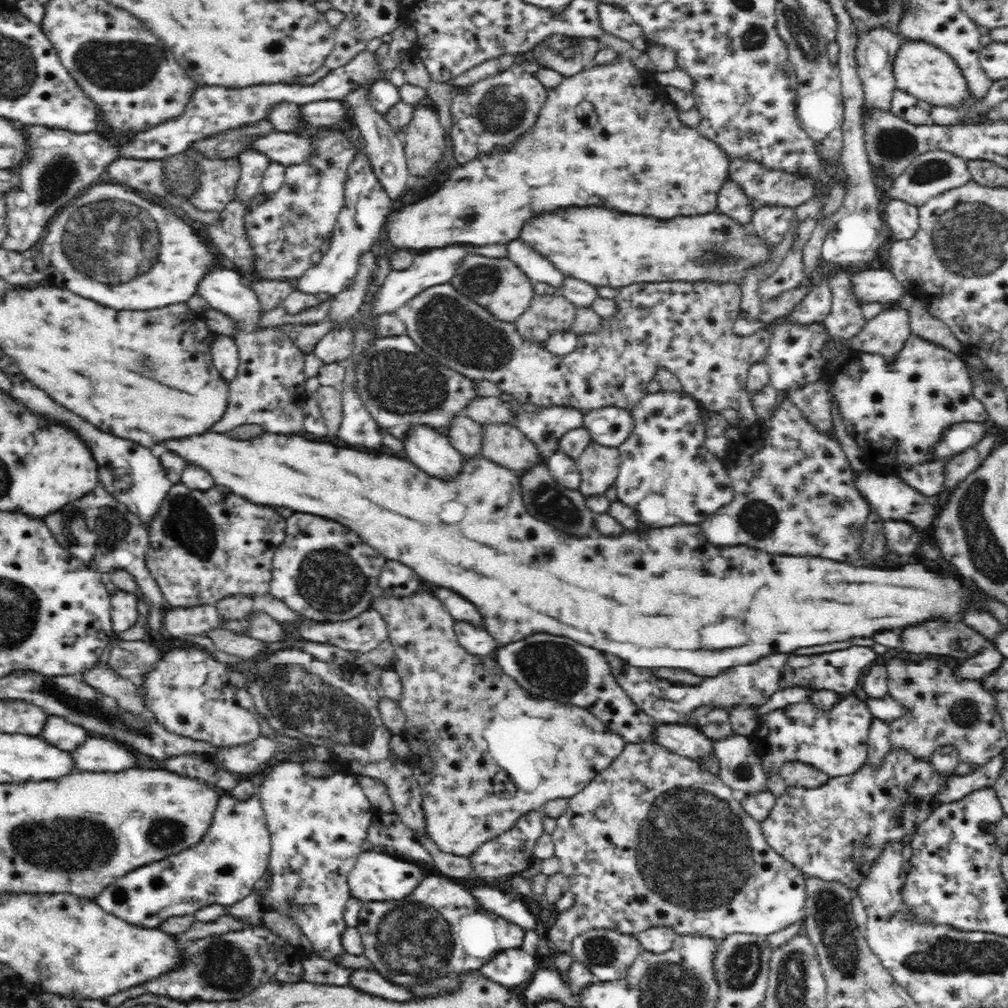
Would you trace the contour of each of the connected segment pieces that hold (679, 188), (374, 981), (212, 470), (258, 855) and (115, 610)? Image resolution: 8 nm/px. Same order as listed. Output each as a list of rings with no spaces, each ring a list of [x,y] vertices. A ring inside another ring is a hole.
[[[618,54],[612,62],[596,63],[582,70],[579,74],[566,76],[565,80],[557,88],[550,89],[548,99],[544,102],[540,110],[540,118],[537,119],[536,126],[524,134],[515,146],[504,153],[493,153],[486,157],[478,158],[476,161],[464,165],[453,165],[449,173],[449,179],[442,184],[436,192],[426,198],[416,199],[416,204],[408,206],[395,205],[388,213],[385,220],[384,230],[388,230],[388,238],[396,248],[446,248],[452,244],[474,244],[474,246],[488,246],[488,244],[504,243],[514,240],[514,234],[518,234],[518,226],[522,226],[522,218],[526,214],[534,214],[534,210],[550,210],[550,206],[570,206],[570,202],[578,202],[578,206],[598,205],[612,207],[618,211],[630,214],[643,214],[657,219],[671,219],[676,217],[697,216],[710,214],[717,211],[718,194],[722,184],[727,180],[727,170],[730,160],[719,146],[709,138],[703,137],[695,128],[687,127],[680,122],[678,113],[680,112],[676,104],[668,100],[665,87],[656,80],[656,72],[642,70],[638,68],[628,56]],[[580,102],[590,102],[594,112],[598,112],[598,122],[586,124],[580,118],[576,118],[574,108]]]
[[[366,968],[350,969],[348,983],[355,990],[378,996],[378,998],[386,998],[386,1000],[392,1000],[392,1002],[402,1002],[404,1004],[404,1002],[412,1002],[412,1000],[420,998],[420,996],[412,994],[408,988],[396,986],[377,971],[366,970]]]
[[[202,432],[202,434],[192,434],[186,438],[170,438],[160,442],[166,450],[178,454],[192,466],[204,468],[220,486],[228,486],[234,494],[248,498],[250,502],[266,504],[266,506],[290,506],[296,512],[308,512],[308,514],[322,514],[326,518],[334,518],[342,524],[346,524],[352,531],[362,538],[363,542],[370,542],[376,550],[380,550],[387,560],[402,562],[405,566],[410,566],[416,570],[418,576],[424,580],[438,584],[438,586],[454,586],[460,594],[466,594],[480,610],[486,614],[484,628],[495,639],[499,645],[518,642],[526,638],[528,634],[534,634],[538,630],[546,630],[550,634],[562,634],[568,636],[576,642],[582,642],[586,646],[594,646],[602,652],[610,652],[614,656],[624,658],[632,666],[646,666],[646,668],[656,668],[656,666],[674,666],[674,668],[686,668],[698,676],[706,674],[722,674],[722,670],[730,666],[738,666],[742,662],[756,662],[758,658],[764,656],[764,630],[766,630],[766,654],[774,652],[792,652],[796,648],[804,646],[816,646],[816,644],[828,644],[828,642],[838,642],[838,640],[848,640],[852,636],[870,636],[872,632],[884,630],[884,628],[898,628],[898,626],[908,626],[910,622],[922,622],[926,614],[958,614],[960,612],[960,596],[966,592],[954,578],[948,576],[938,576],[928,572],[922,564],[914,566],[902,566],[900,570],[876,570],[876,568],[856,568],[852,564],[840,564],[840,562],[826,562],[826,558],[800,557],[774,555],[768,551],[758,550],[752,546],[714,546],[702,538],[700,526],[696,524],[678,524],[674,526],[664,526],[660,528],[650,528],[646,532],[627,531],[620,537],[597,537],[575,538],[561,532],[548,524],[534,518],[529,514],[529,510],[523,501],[523,488],[520,476],[510,467],[500,466],[498,463],[487,459],[484,456],[464,456],[463,472],[458,474],[456,480],[444,482],[423,472],[412,461],[405,457],[372,456],[364,454],[358,450],[348,450],[348,448],[336,448],[332,444],[324,442],[312,442],[306,440],[298,434],[260,434],[254,440],[234,440],[226,432]]]
[[[254,792],[242,798],[225,793],[216,806],[214,820],[210,824],[208,833],[198,844],[181,850],[178,854],[146,863],[122,875],[102,890],[94,901],[107,913],[118,915],[118,918],[124,921],[141,927],[157,928],[160,922],[169,916],[194,914],[194,911],[210,904],[226,906],[248,896],[254,890],[254,884],[262,878],[262,874],[267,869],[270,851],[270,831],[259,793]]]
[[[116,590],[111,595],[113,633],[117,636],[136,626],[138,622],[138,594]]]

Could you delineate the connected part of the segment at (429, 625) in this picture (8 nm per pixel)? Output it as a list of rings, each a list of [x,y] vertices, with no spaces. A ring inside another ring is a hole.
[[[415,590],[409,595],[398,595],[396,597],[396,595],[386,595],[382,592],[382,594],[374,595],[371,598],[370,608],[382,617],[388,632],[388,639],[395,648],[395,660],[390,667],[399,674],[400,681],[402,681],[402,694],[398,698],[398,705],[403,710],[406,718],[400,736],[408,743],[411,750],[410,765],[422,793],[422,809],[424,809],[424,816],[426,817],[426,831],[428,831],[430,840],[434,841],[440,850],[455,855],[470,856],[485,842],[494,840],[494,838],[508,832],[510,828],[514,828],[518,819],[524,814],[532,811],[543,812],[545,804],[550,799],[562,797],[568,799],[588,786],[594,780],[594,775],[606,768],[626,744],[619,734],[608,730],[603,722],[588,709],[532,695],[500,668],[493,655],[474,655],[464,649],[458,643],[453,628],[454,618],[434,593],[430,594],[428,590]],[[502,774],[506,774],[510,780],[508,782],[506,780],[502,780],[502,782],[496,780]]]

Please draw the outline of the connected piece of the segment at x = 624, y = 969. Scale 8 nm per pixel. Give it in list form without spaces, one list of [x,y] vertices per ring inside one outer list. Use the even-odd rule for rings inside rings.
[[[590,927],[571,940],[571,956],[586,965],[596,981],[616,981],[626,978],[630,965],[641,952],[638,939],[633,934],[622,934],[620,931],[602,927]]]

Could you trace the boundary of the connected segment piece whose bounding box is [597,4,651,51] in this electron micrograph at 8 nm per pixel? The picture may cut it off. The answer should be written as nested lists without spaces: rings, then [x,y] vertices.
[[[597,4],[598,25],[607,34],[624,39],[634,46],[635,49],[646,50],[650,41],[644,37],[642,28],[634,22],[629,13],[612,4]]]

